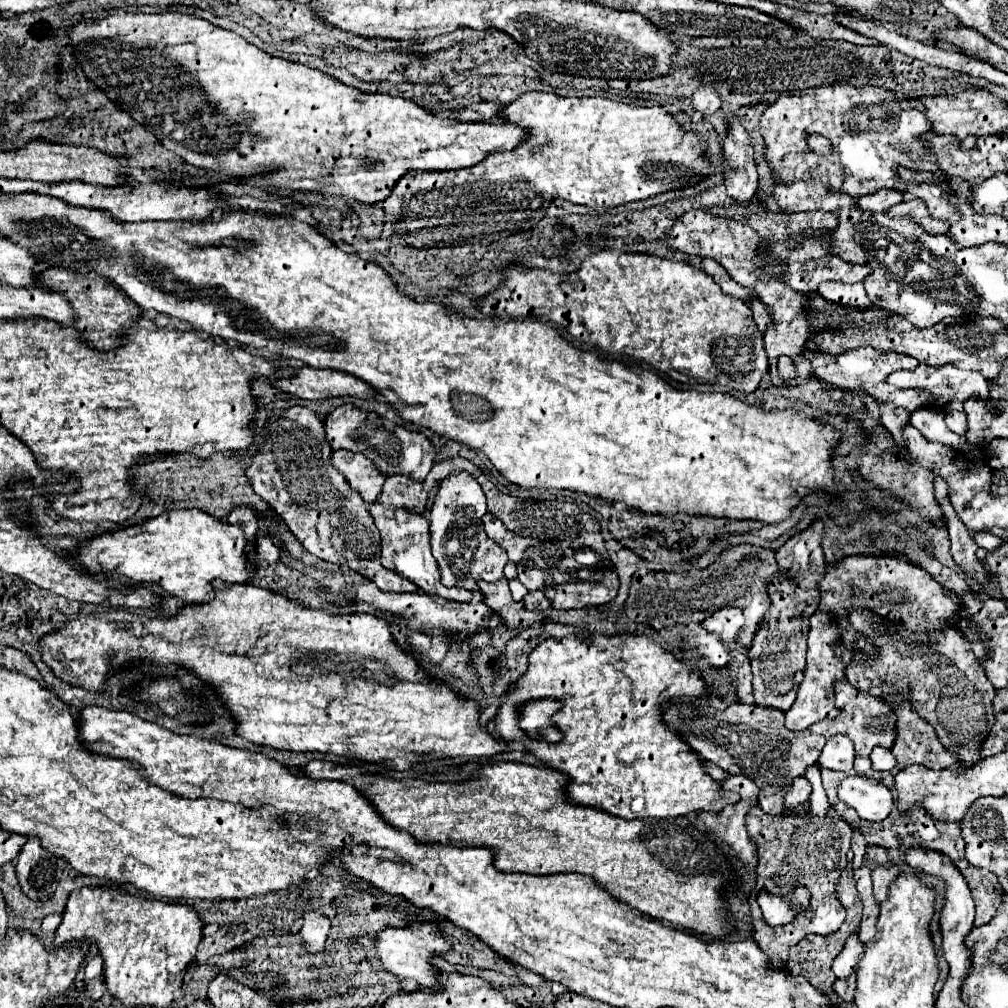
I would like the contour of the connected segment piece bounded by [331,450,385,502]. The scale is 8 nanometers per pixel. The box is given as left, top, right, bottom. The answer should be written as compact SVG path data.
M333 450L333 466L345 476L349 486L361 494L363 500L373 502L381 492L385 476L365 458L363 454L353 454L347 450Z

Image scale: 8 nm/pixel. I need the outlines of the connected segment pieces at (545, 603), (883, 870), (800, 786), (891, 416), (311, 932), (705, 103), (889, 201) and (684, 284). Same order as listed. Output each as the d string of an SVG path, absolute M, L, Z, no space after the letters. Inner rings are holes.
M529 592L525 598L523 598L523 604L527 610L535 610L535 612L545 612L549 610L549 600L545 598L545 594L541 592Z
M893 862L885 864L885 866L877 866L873 870L873 894L877 898L877 902L883 902L887 898L887 892L893 884L893 878L897 878L899 870Z
M795 778L785 796L785 810L789 810L793 814L793 810L808 799L811 791L811 784L806 778Z
M879 404L879 408L881 408L881 424L891 432L893 440L901 444L901 426L909 422L909 410L891 404Z
M309 912L303 916L305 924L301 928L301 946L305 948L307 954L317 954L323 952L325 948L325 940L327 940L327 932L329 932L329 920L317 912Z
M703 86L699 88L695 94L693 94L693 100L691 100L693 108L697 112L703 112L703 114L713 114L719 110L721 106L721 100L719 100L719 94L713 92L713 88L709 86Z
M883 188L883 190L879 190L879 192L873 192L873 194L867 194L867 196L857 198L857 206L861 206L861 210L883 212L885 208L889 208L889 206L893 206L893 204L899 204L901 200L903 200L901 192L891 190L891 188Z
M617 250L587 256L581 268L569 276L559 276L549 270L525 270L521 266L509 266L505 270L505 282L487 294L479 302L479 308L487 316L501 318L505 312L509 318L517 320L537 318L543 322L553 322L561 326L573 340L589 348L597 348L607 356L643 360L653 370L659 370L677 382L695 382L697 378L703 384L717 384L749 394L769 372L763 334L757 332L749 306L739 298L725 296L709 274L687 262L671 262L659 256ZM729 338L735 338L741 344L719 344Z

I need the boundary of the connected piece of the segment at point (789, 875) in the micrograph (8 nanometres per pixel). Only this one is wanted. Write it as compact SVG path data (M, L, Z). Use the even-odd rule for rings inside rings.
M751 806L747 814L747 832L751 842L757 848L757 880L755 888L747 898L747 904L751 908L753 918L753 940L757 946L769 956L769 966L783 970L787 964L787 950L803 940L807 934L833 934L839 930L839 926L845 920L845 908L835 898L835 882L839 880L839 874L843 866L847 864L847 852L851 848L851 826L833 816L769 816L759 806ZM803 884L811 890L811 904L805 912L799 912L799 916L789 922L787 926L767 926L763 922L763 916L759 916L759 908L755 902L755 894L765 888L775 894L787 894L793 886Z

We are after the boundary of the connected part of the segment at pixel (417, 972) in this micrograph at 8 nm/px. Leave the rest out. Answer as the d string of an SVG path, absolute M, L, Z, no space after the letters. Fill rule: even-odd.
M417 922L415 926L405 926L405 928L385 928L377 932L375 936L375 952L377 952L377 962L381 970L391 972L399 978L411 978L415 980L421 988L435 988L437 978L435 978L435 968L429 964L431 954L443 954L451 948L451 944L437 936L433 924L421 924Z

